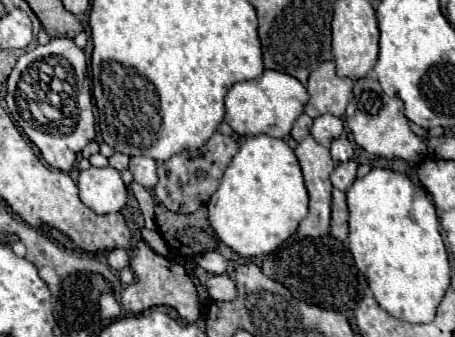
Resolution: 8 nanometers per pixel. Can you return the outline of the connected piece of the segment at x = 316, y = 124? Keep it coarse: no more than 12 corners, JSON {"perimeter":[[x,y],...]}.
{"perimeter":[[333,114],[313,120],[311,136],[329,148],[343,132],[343,120]]}

